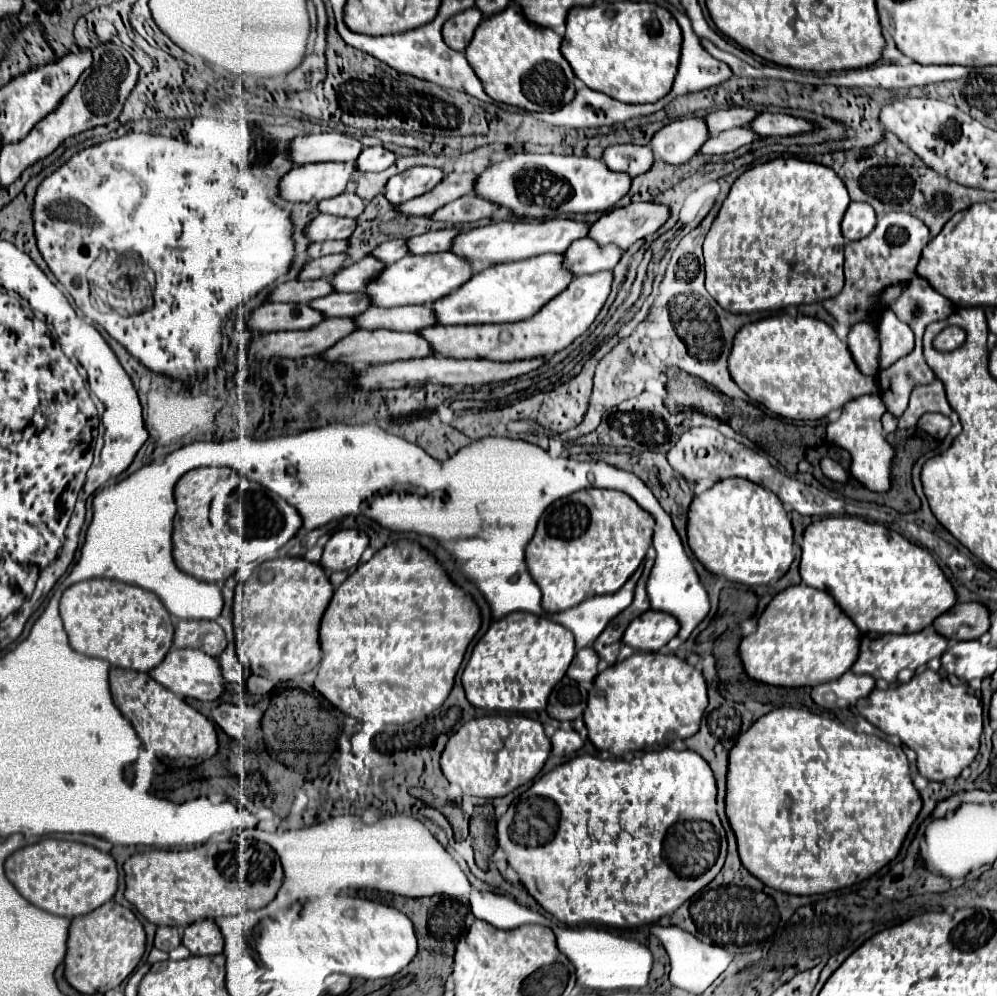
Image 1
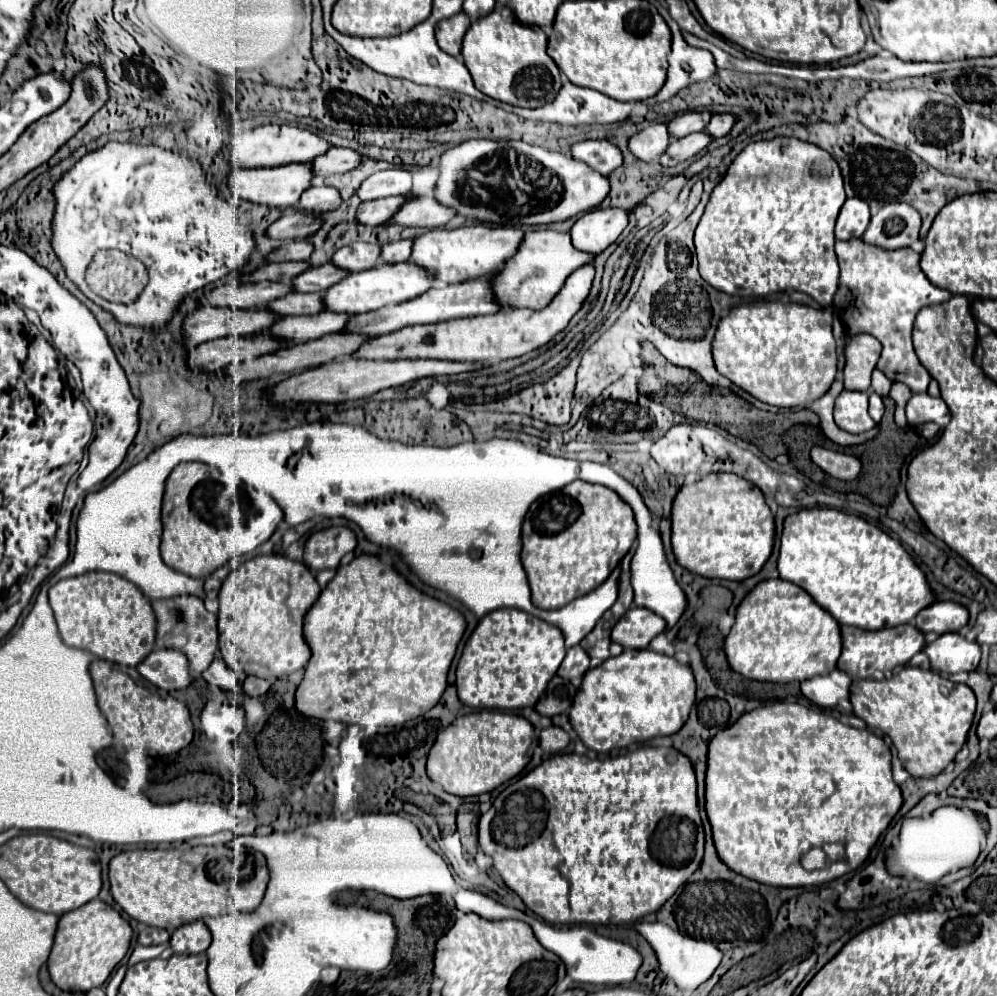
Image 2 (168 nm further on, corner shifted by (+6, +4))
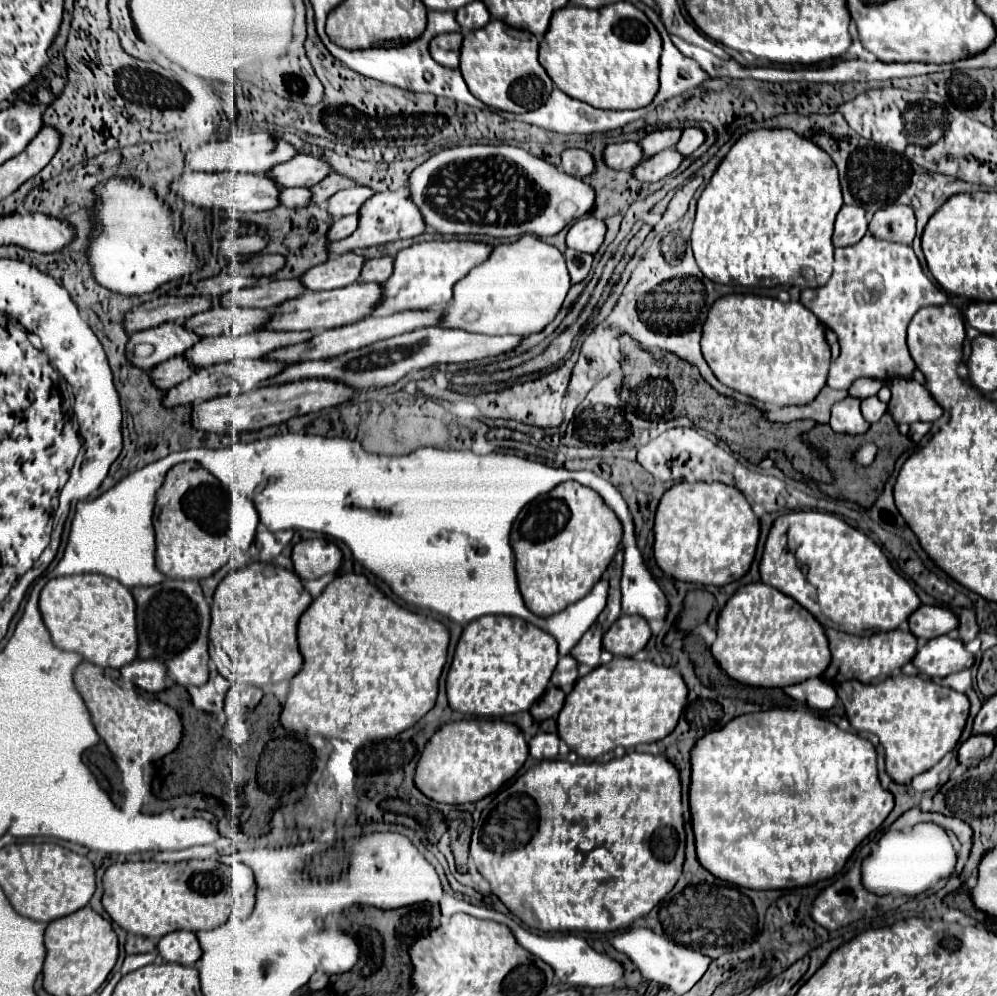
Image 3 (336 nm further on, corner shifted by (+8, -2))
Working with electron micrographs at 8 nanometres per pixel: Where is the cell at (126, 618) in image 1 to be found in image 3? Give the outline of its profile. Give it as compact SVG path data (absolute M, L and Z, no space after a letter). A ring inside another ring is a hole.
M93 573L51 579L41 591L39 609L59 649L79 653L99 667L121 669L137 659L135 599L119 581Z

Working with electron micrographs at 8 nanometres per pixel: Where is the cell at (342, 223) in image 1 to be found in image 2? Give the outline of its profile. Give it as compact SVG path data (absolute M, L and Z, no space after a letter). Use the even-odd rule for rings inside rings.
M293 211L293 213L285 213L275 223L271 223L267 229L267 237L277 239L277 241L307 239L311 233L315 233L315 229L319 229L319 225L321 225L321 221L317 217L301 215L301 213Z

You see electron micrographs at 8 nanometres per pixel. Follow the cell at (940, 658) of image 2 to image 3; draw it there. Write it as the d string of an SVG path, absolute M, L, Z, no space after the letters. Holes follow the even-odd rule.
M958 630L947 635L929 639L913 657L913 665L929 677L947 677L951 673L973 667L975 657L965 649L963 641L957 639Z

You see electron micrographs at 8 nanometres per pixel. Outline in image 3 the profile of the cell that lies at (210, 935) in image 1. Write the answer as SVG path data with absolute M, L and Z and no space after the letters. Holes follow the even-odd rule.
M177 931L165 935L157 943L157 949L165 961L179 963L179 965L195 965L195 961L203 955L195 933L189 931Z

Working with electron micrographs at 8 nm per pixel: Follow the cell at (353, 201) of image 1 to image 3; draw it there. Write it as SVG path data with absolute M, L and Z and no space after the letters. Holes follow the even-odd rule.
M299 187L299 189L285 189L285 193L281 193L281 201L285 201L285 207L307 207L311 203L313 195L309 189Z

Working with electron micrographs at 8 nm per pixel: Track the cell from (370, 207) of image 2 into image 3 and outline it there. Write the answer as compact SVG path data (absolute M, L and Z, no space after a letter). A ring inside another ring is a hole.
M349 215L349 217L341 217L333 221L333 227L329 229L329 237L331 241L339 241L349 237L359 225L359 215Z

